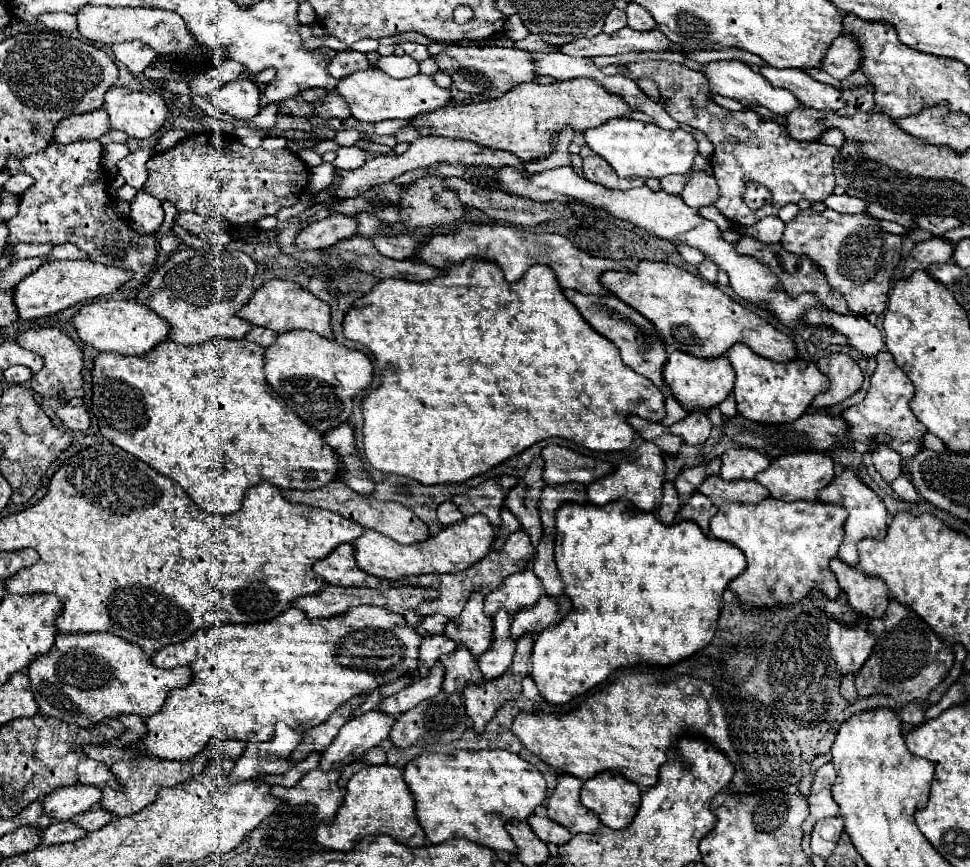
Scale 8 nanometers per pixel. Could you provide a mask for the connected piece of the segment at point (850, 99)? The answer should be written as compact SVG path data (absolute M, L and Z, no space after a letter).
M859 86L859 88L847 88L841 90L843 100L847 102L847 106L839 109L836 113L839 116L853 116L855 112L869 112L875 106L873 100L873 88L871 86Z

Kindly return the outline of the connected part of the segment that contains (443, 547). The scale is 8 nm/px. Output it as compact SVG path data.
M473 514L463 518L457 524L443 526L441 532L429 536L425 542L403 546L387 536L383 536L377 530L365 530L363 536L359 536L353 546L355 546L355 560L361 570L367 574L373 574L377 578L387 578L387 580L397 580L405 576L421 576L421 574L431 574L431 572L461 572L481 560L491 550L491 542L495 536L495 528L491 522L481 516Z

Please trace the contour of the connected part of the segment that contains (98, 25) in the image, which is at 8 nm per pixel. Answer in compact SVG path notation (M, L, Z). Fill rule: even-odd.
M85 6L77 12L77 22L79 22L79 34L83 38L89 38L93 44L113 46L115 42L141 40L161 56L177 54L177 56L193 58L193 36L189 36L189 30L185 28L185 20L181 20L181 16L177 16L175 12L169 12L169 10Z

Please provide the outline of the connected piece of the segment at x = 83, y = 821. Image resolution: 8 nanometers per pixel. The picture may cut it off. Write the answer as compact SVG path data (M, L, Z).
M93 806L89 808L89 812L83 812L81 816L75 816L73 824L77 824L79 828L83 828L85 832L93 832L93 830L99 830L101 826L105 826L113 816L107 814L103 808L99 806Z

